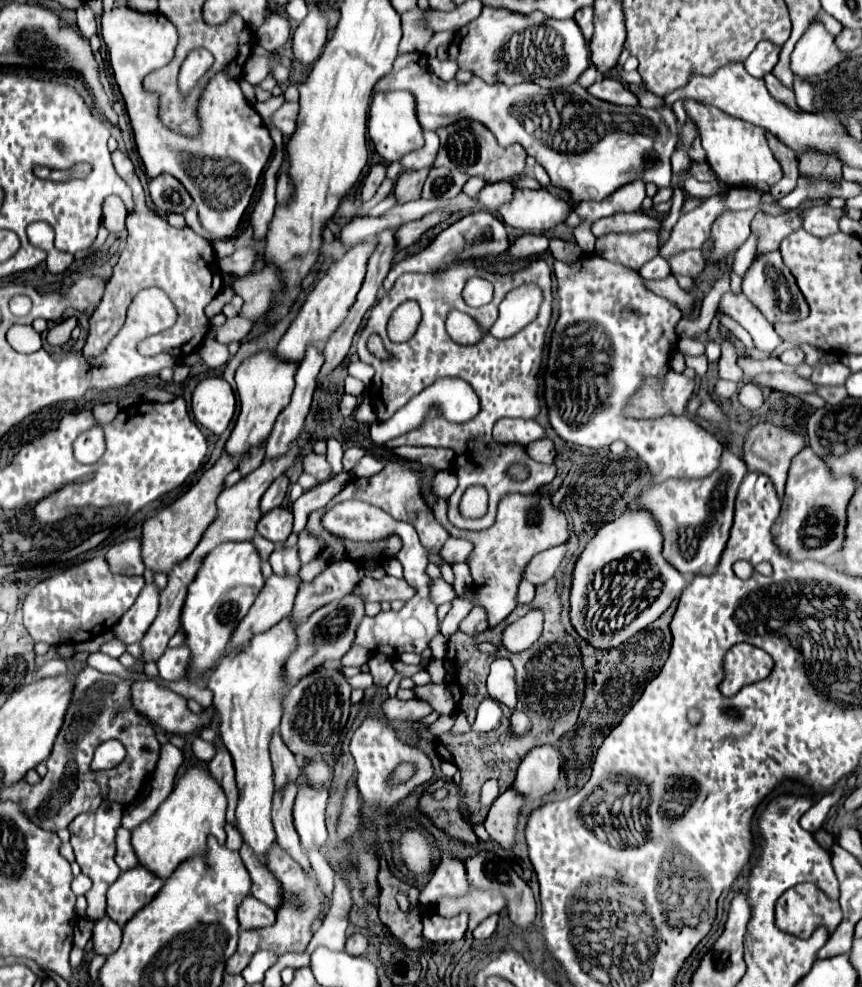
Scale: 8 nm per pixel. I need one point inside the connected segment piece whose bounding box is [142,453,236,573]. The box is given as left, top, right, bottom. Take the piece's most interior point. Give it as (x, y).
(167, 538)

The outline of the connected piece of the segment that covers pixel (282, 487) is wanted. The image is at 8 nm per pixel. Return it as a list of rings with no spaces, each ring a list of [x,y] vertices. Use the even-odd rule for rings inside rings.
[[[282,475],[282,477],[276,479],[276,481],[270,485],[270,489],[267,489],[266,493],[264,493],[264,497],[262,497],[262,501],[260,501],[260,511],[262,511],[262,513],[268,513],[268,511],[280,507],[284,500],[286,489],[288,489],[288,479],[286,479],[286,475]]]

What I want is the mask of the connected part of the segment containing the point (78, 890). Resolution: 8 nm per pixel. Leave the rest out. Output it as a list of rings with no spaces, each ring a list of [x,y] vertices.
[[[80,873],[78,877],[74,877],[74,881],[72,881],[72,891],[74,891],[76,895],[84,895],[88,889],[90,889],[90,877],[86,877],[84,873]]]

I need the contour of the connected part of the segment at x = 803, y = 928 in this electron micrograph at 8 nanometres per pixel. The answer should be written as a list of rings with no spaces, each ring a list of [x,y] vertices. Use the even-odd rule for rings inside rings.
[[[802,883],[802,885],[794,885],[792,889],[784,891],[775,905],[775,924],[778,925],[780,931],[808,939],[812,935],[812,931],[820,925],[826,925],[830,931],[836,929],[836,925],[842,921],[842,911],[840,911],[840,903],[836,899],[826,897],[826,893],[822,893],[816,885],[812,883]]]

